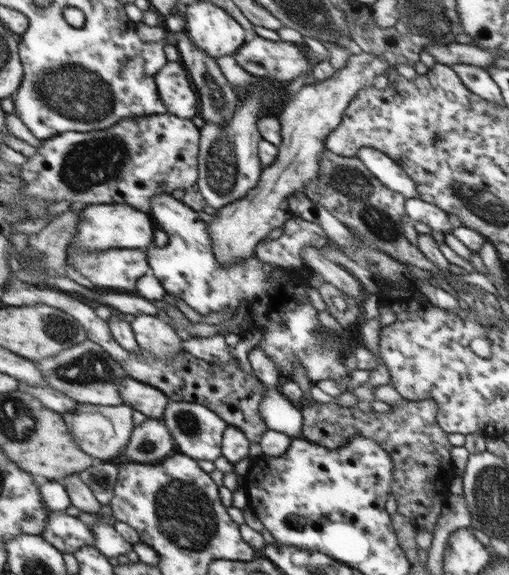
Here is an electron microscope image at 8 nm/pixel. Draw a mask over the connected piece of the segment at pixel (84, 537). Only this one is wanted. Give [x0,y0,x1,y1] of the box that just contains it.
[40,511,94,554]

